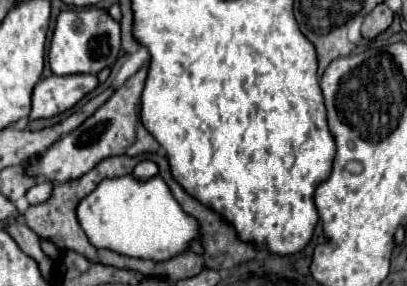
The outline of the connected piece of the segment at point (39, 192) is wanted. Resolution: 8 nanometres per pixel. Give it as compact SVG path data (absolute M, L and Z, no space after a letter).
M41 181L41 183L33 185L33 187L25 193L25 197L29 199L31 205L37 205L37 203L47 201L47 199L51 197L51 191L53 191L53 183L51 183L51 181Z

